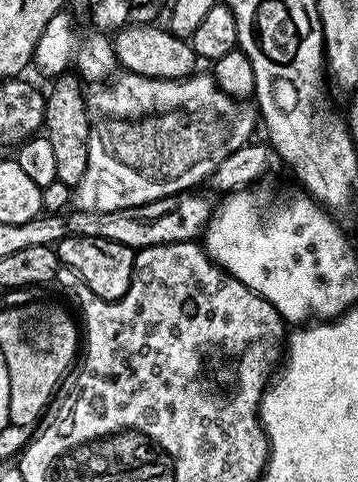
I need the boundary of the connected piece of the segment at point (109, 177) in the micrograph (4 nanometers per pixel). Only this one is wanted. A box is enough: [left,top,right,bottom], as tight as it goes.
[70,73,258,211]

